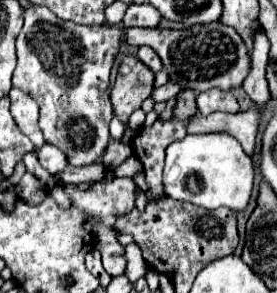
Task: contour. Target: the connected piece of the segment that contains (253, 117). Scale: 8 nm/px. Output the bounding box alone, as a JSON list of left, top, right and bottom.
[185,111,259,155]

